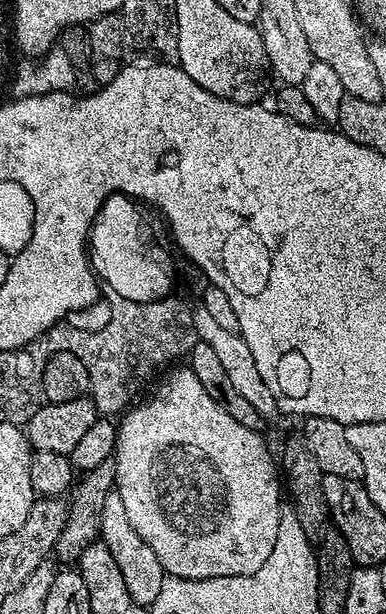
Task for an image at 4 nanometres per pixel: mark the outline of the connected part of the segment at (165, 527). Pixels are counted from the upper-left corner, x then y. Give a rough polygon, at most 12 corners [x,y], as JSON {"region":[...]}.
{"region":[[172,371],[115,493],[166,576],[250,575],[283,510],[261,431]]}

